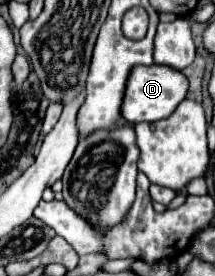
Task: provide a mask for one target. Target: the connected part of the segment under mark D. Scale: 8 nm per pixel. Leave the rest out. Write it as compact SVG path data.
M135 66L131 70L121 114L127 122L137 124L137 122L157 122L163 118L169 118L173 110L187 98L189 92L189 80L183 72L173 70L171 66Z

